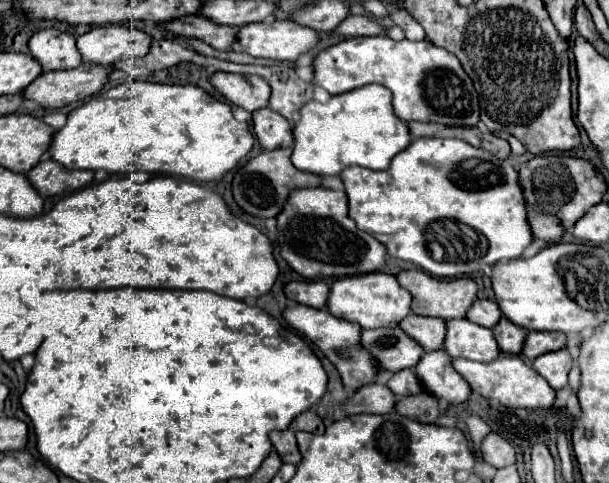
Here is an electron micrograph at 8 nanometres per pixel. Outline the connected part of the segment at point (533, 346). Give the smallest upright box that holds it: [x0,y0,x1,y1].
[522,332,566,360]

